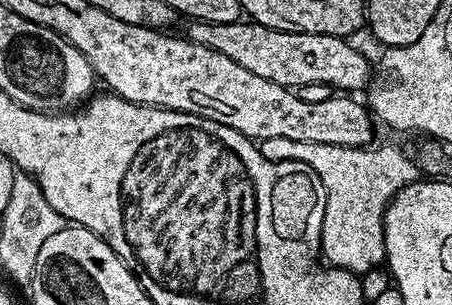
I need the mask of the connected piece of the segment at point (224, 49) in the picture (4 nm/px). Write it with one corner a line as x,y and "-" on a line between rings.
194,20
189,25
184,34
190,41
212,48
228,56
228,60
236,60
240,68
248,68
248,72
264,76
264,80
272,80
272,84
291,88
304,84
328,84
338,92
358,92
354,90
362,89
365,91
371,85
369,60
356,47
349,46
346,38
338,38
334,34
288,32
268,28
253,20
236,22

